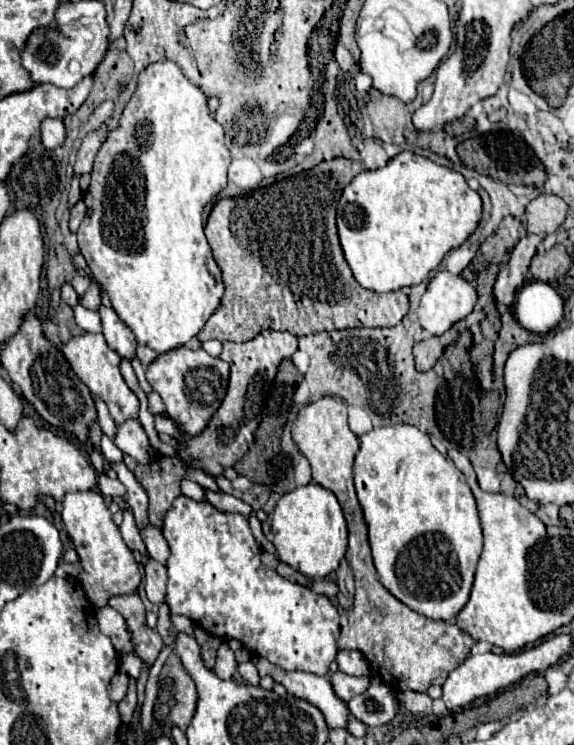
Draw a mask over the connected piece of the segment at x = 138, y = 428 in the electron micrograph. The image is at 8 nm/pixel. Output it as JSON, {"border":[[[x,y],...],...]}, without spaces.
{"border":[[[126,419],[116,427],[114,445],[120,451],[130,453],[138,463],[148,463],[152,459],[148,437],[142,429],[142,423],[138,423],[138,419]]]}

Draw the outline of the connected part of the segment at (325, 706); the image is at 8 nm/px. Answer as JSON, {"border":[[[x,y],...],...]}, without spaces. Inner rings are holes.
{"border":[[[252,657],[252,663],[256,665],[260,677],[270,675],[276,683],[282,683],[294,697],[306,699],[316,705],[324,713],[328,727],[346,727],[348,707],[332,691],[328,677],[310,675],[306,671],[284,671],[262,657]]]}

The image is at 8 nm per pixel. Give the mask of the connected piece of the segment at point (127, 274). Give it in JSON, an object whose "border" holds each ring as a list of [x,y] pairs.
{"border":[[[162,59],[156,63],[150,63],[138,77],[138,87],[132,95],[132,99],[126,103],[122,115],[120,115],[120,123],[114,131],[108,133],[106,141],[102,143],[96,159],[94,159],[94,167],[92,167],[92,183],[88,187],[88,191],[84,193],[84,203],[88,207],[84,221],[78,227],[78,245],[80,251],[90,267],[92,273],[92,281],[90,287],[86,289],[86,293],[80,297],[80,305],[84,305],[86,309],[98,311],[100,309],[100,293],[106,291],[114,311],[120,315],[120,319],[132,329],[132,333],[136,335],[136,341],[142,345],[148,345],[150,349],[154,349],[156,353],[166,353],[170,349],[176,349],[180,345],[186,345],[192,337],[196,337],[196,333],[204,327],[206,319],[216,311],[218,307],[218,299],[222,297],[224,291],[224,283],[216,283],[216,279],[210,275],[206,261],[212,257],[206,235],[202,231],[202,211],[204,205],[210,203],[224,187],[226,187],[226,171],[230,165],[230,151],[224,145],[224,129],[222,125],[212,117],[210,109],[208,109],[208,95],[194,85],[190,79],[184,77],[182,69],[170,61],[170,59]]]}

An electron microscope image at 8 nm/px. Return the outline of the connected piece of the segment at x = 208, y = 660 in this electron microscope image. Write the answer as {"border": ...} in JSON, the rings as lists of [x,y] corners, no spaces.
{"border":[[[210,637],[210,639],[208,639],[208,643],[204,643],[204,645],[202,645],[202,659],[204,659],[204,663],[206,663],[206,667],[208,667],[208,669],[212,669],[212,667],[214,667],[218,643],[220,643],[220,639],[218,639],[218,637]]]}

